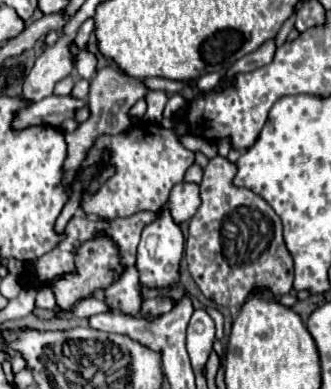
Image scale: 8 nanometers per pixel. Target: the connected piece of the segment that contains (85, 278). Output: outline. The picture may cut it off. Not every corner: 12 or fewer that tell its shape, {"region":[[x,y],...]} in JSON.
{"region":[[105,236],[85,242],[77,272],[53,280],[57,306],[107,288],[119,278],[119,250]]}

